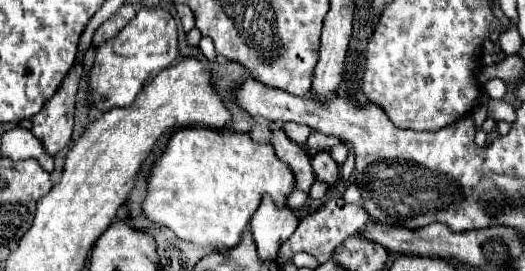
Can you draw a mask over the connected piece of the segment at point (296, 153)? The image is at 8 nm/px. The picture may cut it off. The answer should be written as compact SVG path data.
M269 123L269 131L271 131L271 139L269 143L273 145L277 157L289 165L289 169L293 169L295 173L295 187L309 193L311 185L315 183L315 175L313 175L313 167L311 167L311 159L305 153L305 149L301 149L299 145L295 145L285 133L283 129L279 129L275 123Z

